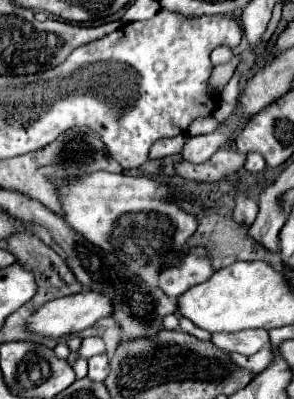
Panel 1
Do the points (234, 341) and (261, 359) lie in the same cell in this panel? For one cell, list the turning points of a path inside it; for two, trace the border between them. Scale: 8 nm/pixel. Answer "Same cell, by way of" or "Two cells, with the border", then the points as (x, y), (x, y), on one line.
Two cells, with the border (226, 352), (237, 352), (246, 356), (251, 356), (257, 353), (257, 351), (263, 349), (263, 347), (270, 346)

